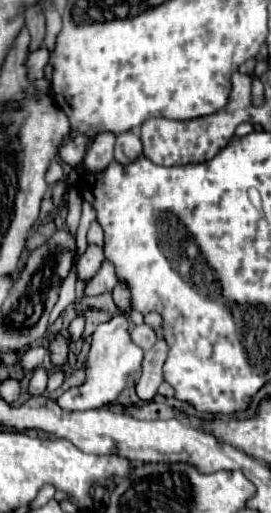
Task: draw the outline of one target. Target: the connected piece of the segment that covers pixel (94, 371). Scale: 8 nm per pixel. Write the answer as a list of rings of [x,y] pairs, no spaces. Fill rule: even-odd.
[[[118,283],[112,291],[116,307],[120,311],[120,315],[116,315],[114,319],[98,325],[98,329],[92,335],[92,345],[90,351],[86,355],[86,381],[82,385],[70,387],[68,391],[64,391],[56,403],[64,409],[64,411],[86,411],[86,409],[100,409],[106,405],[116,403],[118,395],[122,393],[122,389],[126,387],[126,379],[130,375],[136,375],[140,371],[142,365],[142,355],[144,351],[140,347],[136,347],[128,335],[128,315],[126,311],[132,309],[130,303],[130,289],[126,283]]]

